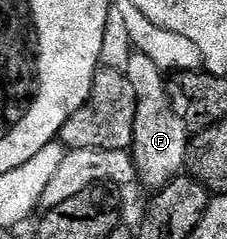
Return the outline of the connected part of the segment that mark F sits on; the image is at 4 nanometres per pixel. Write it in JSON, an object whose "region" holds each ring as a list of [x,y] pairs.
{"region":[[[136,52],[136,62],[126,62],[126,79],[128,87],[136,98],[136,115],[134,116],[134,130],[132,132],[132,155],[139,171],[139,185],[144,185],[148,192],[157,192],[163,189],[171,180],[185,169],[188,161],[188,143],[190,141],[190,130],[183,126],[181,119],[172,111],[172,102],[168,98],[166,89],[166,78],[159,66],[148,66],[144,62],[147,55]]]}

